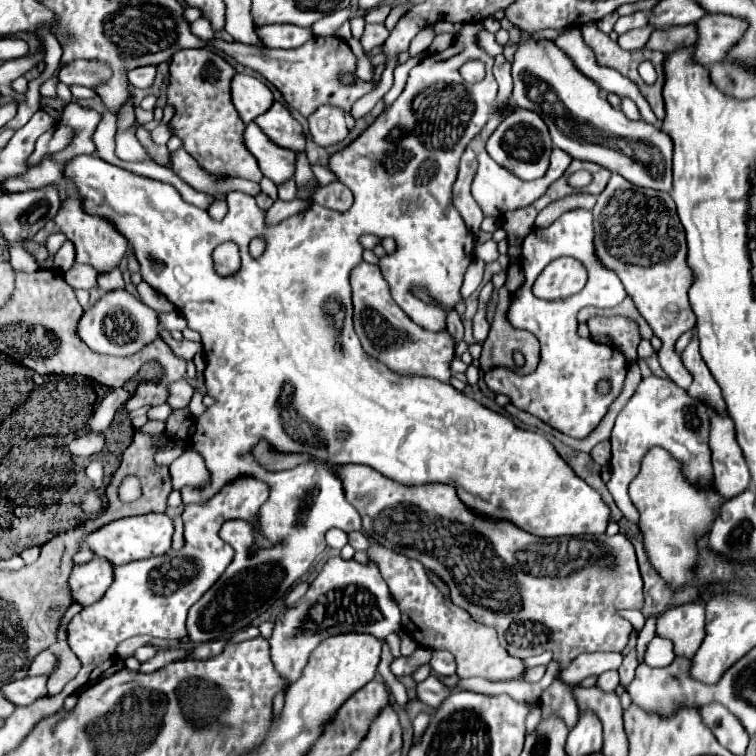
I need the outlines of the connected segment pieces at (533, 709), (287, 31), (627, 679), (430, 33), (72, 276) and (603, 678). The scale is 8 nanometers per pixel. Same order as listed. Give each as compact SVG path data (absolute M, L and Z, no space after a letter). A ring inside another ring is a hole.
M529 704L530 713L526 719L526 734L530 734L536 730L541 721L541 709L538 705Z
M264 25L256 27L256 31L260 41L272 49L294 49L306 43L306 39L312 39L310 29L298 25Z
M630 651L630 653L624 657L624 663L622 663L622 665L620 665L620 669L618 669L618 673L620 673L620 685L622 685L624 689L628 689L628 685L632 683L636 667L638 667L636 653L634 653L634 651Z
M432 27L421 30L411 41L408 52L410 57L414 57L422 52L425 52L432 43L436 34Z
M75 262L68 271L63 273L63 278L73 289L90 289L96 285L95 269L84 263Z
M606 671L598 677L596 687L602 687L602 691L614 691L618 687L618 673L616 671Z

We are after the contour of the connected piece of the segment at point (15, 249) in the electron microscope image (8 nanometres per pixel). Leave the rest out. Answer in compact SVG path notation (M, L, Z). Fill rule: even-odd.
M22 241L10 243L10 263L16 271L34 271L36 269L36 259L32 257L30 251L26 251Z

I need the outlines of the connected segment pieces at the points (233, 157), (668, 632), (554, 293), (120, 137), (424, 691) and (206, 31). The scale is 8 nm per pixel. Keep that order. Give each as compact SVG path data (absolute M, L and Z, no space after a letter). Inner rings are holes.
M182 49L172 57L170 63L170 85L168 103L176 107L172 119L174 135L184 141L184 149L218 175L238 175L250 181L260 181L262 171L254 155L242 143L244 123L230 99L230 79L234 69L210 49Z
M688 603L686 607L674 607L666 611L656 621L656 635L670 639L674 643L674 653L684 659L692 659L704 639L704 605L702 603Z
M572 257L554 259L536 279L532 293L540 299L556 301L582 291L586 285L586 269Z
M124 105L118 113L118 131L116 131L116 157L122 161L154 161L148 151L140 145L134 135L134 109L132 105Z
M430 675L426 681L418 683L418 699L422 703L430 705L432 709L442 705L442 699L446 699L446 695L452 695L452 689L448 685L444 685L438 679L438 675Z
M204 17L192 23L192 33L194 33L194 35L198 35L198 37L202 37L202 39L212 39L212 37L214 37L212 25L210 25Z

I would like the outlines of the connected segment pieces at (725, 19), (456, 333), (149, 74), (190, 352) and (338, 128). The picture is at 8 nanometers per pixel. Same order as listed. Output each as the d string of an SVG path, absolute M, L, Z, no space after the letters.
M710 13L702 17L698 23L698 45L694 59L702 65L710 65L726 59L730 49L742 41L746 35L748 23L746 19L726 15L726 13Z
M454 311L454 313L450 313L450 317L448 317L448 331L450 331L450 335L454 337L454 341L462 341L464 327L462 327L460 315L458 315L456 311Z
M152 65L138 67L138 69L128 73L130 83L138 89L150 89L154 85L154 77L156 77L156 67L152 67Z
M162 329L162 339L170 345L170 349L174 351L174 355L180 357L180 359L184 359L184 361L190 361L202 349L198 343L192 343L192 341L186 341L186 339L174 341L166 329Z
M322 105L318 107L310 117L310 133L320 147L328 147L332 143L338 143L346 137L348 127L346 127L346 111L340 107L332 105Z

